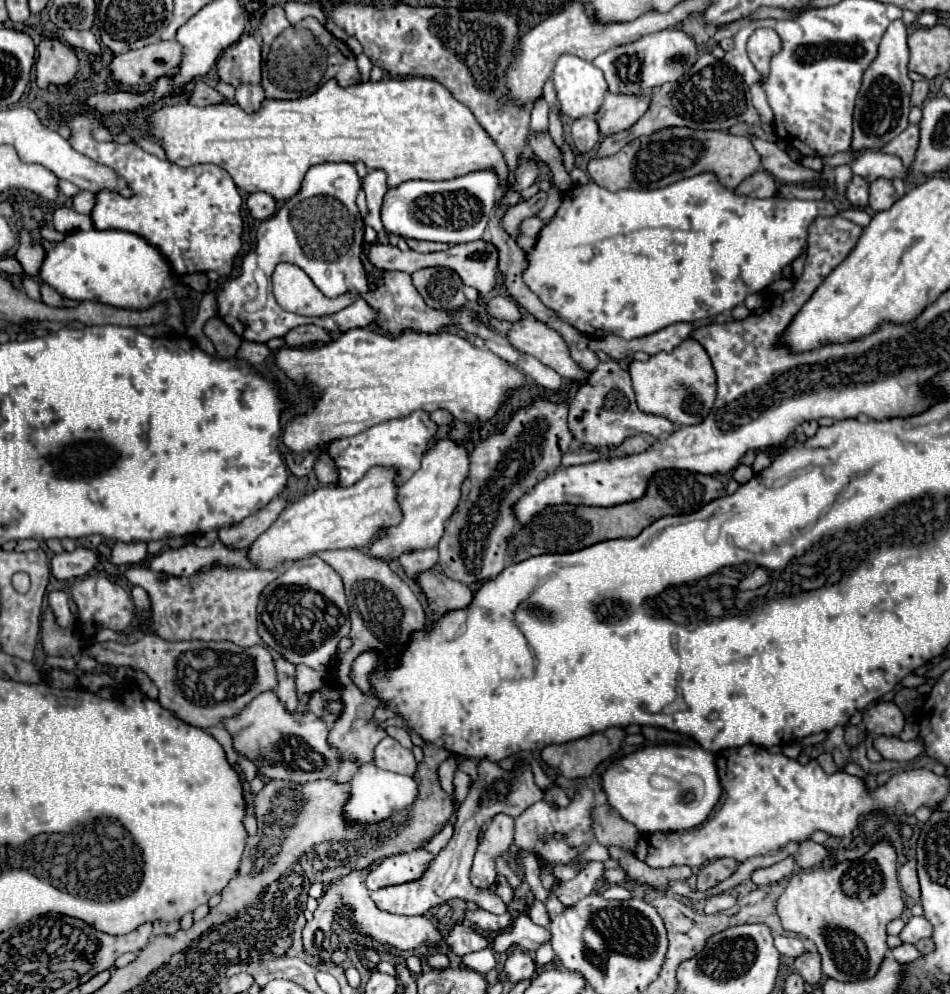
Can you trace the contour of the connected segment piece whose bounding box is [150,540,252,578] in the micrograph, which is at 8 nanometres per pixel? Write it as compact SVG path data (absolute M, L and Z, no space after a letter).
M216 540L210 548L200 548L196 544L184 544L180 548L166 548L150 562L154 572L166 572L172 576L196 576L204 566L214 566L220 562L222 566L238 564L242 568L252 568L246 560L246 552L230 552L230 548L222 548L222 542Z

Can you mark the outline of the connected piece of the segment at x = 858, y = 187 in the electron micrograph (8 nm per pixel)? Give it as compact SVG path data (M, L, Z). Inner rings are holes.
M854 176L848 182L848 186L846 186L846 198L848 198L848 202L854 208L866 208L868 206L868 188L870 188L870 184L864 178Z

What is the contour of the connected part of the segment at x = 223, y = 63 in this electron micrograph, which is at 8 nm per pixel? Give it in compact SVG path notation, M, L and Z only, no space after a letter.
M242 36L230 44L218 58L216 70L222 82L238 86L242 82L260 82L260 42L254 36Z

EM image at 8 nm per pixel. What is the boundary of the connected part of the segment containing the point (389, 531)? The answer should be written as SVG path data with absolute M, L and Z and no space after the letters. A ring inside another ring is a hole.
M448 438L436 442L436 446L422 458L422 466L418 468L418 472L402 488L398 488L396 500L402 510L402 520L394 526L384 528L382 534L372 540L370 556L382 562L392 562L406 552L418 552L438 546L438 540L444 534L444 524L458 504L458 492L462 480L466 478L468 462L468 452L456 442Z

